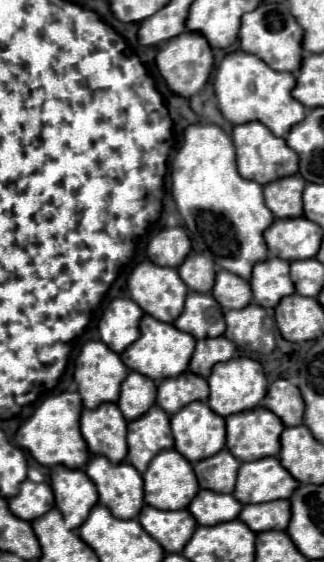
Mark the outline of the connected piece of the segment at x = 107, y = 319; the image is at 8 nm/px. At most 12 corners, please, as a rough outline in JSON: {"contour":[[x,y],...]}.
{"contour":[[114,299],[98,321],[102,343],[122,353],[138,339],[144,311]]}

